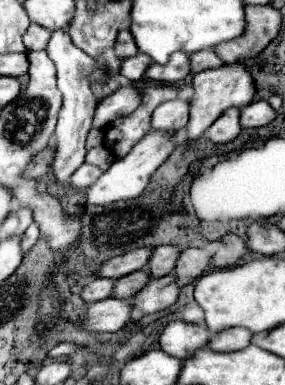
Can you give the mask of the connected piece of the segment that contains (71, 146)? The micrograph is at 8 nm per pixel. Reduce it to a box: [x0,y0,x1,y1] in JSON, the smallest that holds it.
[46,32,96,184]

